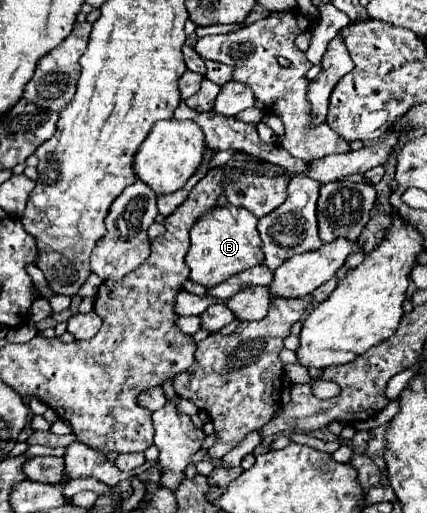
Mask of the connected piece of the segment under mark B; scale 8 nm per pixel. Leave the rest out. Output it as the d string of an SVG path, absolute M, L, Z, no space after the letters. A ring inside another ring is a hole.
M231 204L217 206L209 214L201 216L191 228L191 248L185 256L185 264L189 266L189 278L195 284L201 284L205 288L217 286L233 274L261 264L261 260L263 252L261 238L257 234L257 218L245 208L237 208Z

